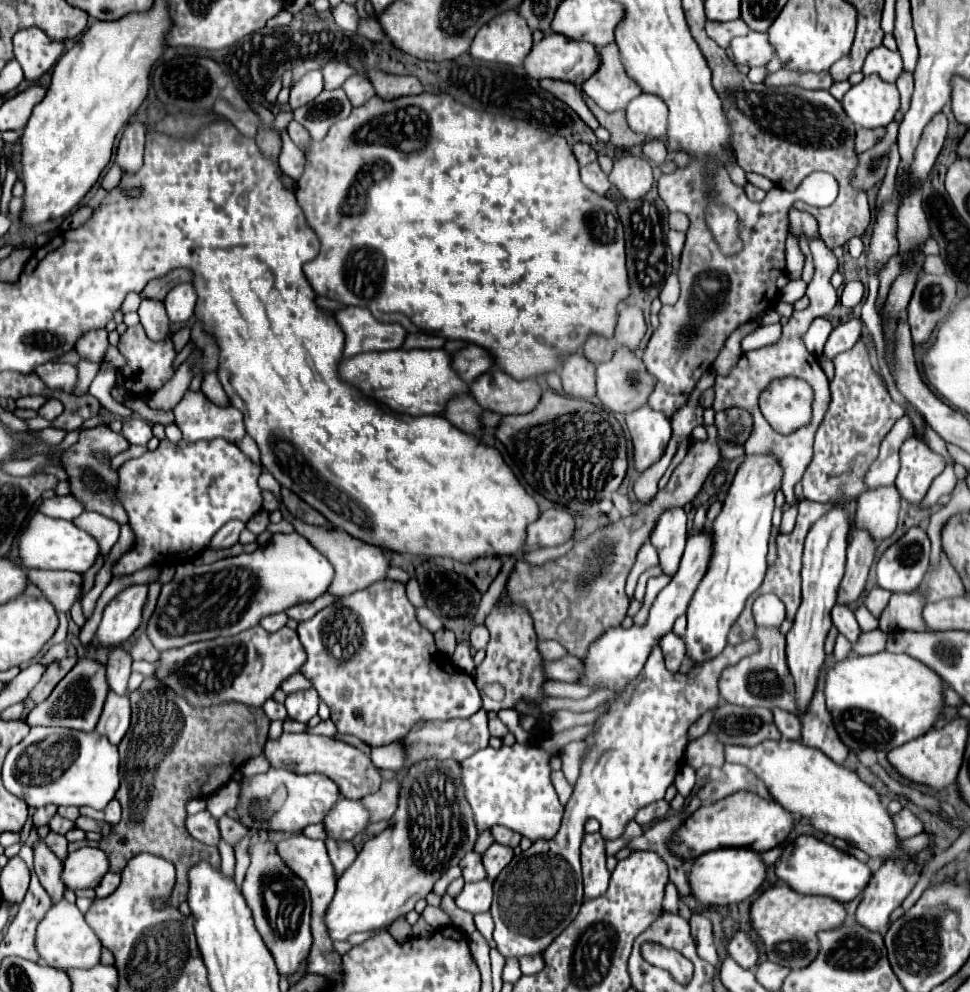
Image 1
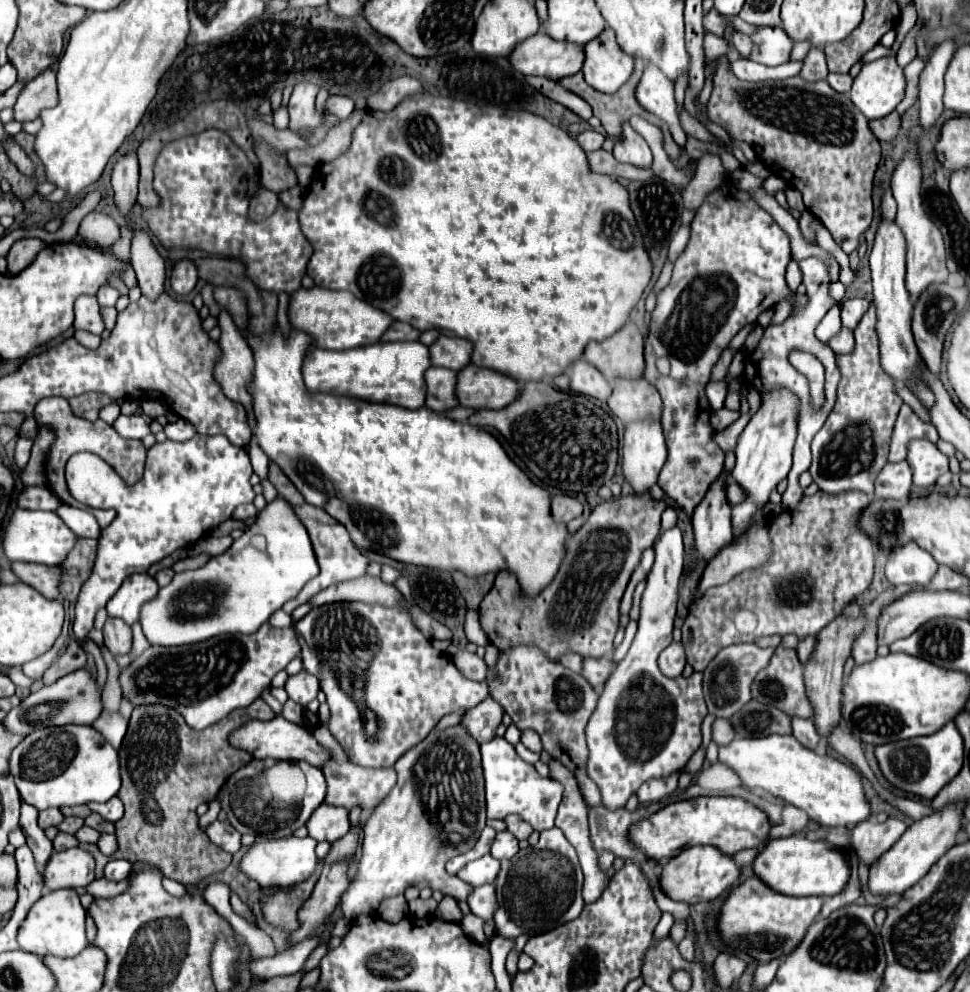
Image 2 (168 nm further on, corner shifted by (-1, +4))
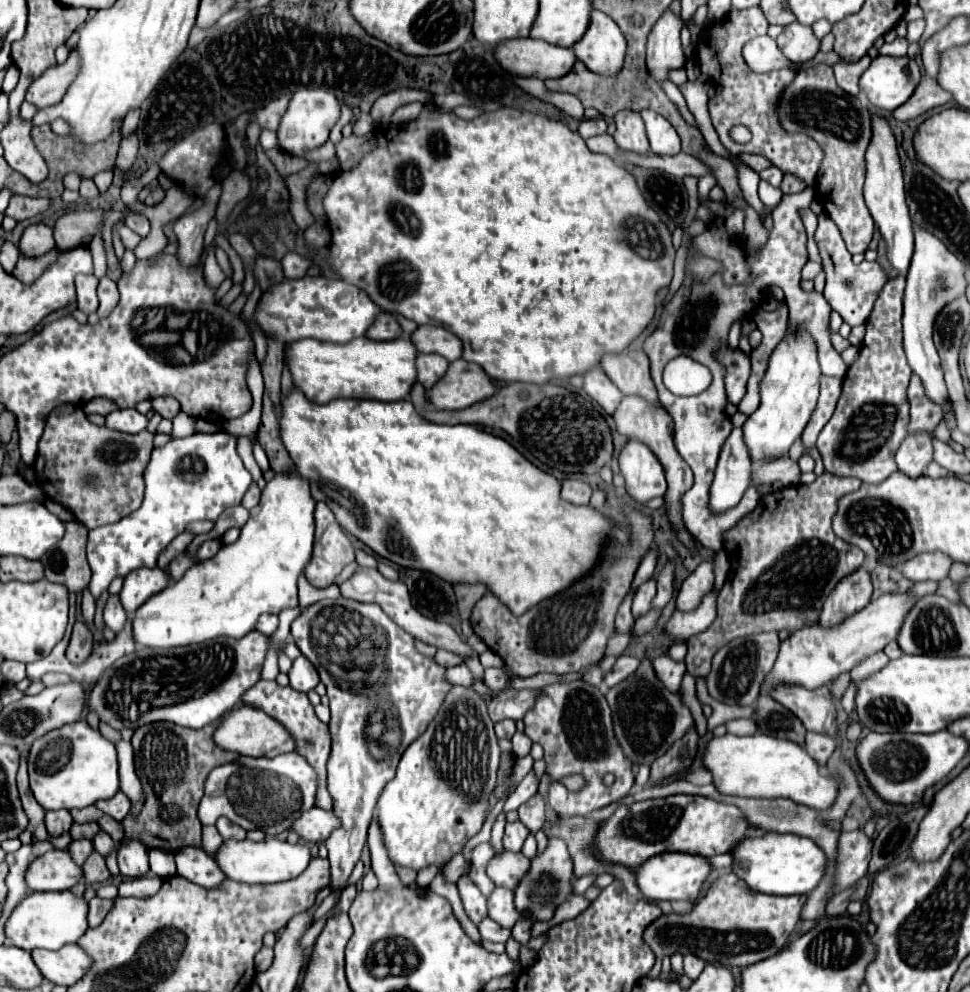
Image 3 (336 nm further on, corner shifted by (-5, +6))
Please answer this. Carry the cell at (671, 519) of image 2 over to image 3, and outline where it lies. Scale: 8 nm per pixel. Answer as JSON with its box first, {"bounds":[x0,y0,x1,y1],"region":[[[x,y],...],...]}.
{"bounds":[631,550,657,590],"region":[[[650,550],[639,564],[631,588],[637,590],[641,584],[652,578],[656,564],[657,552]]]}

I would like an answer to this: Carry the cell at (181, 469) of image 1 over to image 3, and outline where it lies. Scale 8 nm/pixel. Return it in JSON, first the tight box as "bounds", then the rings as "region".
{"bounds":[87,431,251,599],"region":[[[227,431],[195,433],[153,449],[151,461],[145,467],[143,505],[119,523],[89,531],[87,559],[93,573],[89,583],[93,597],[97,599],[117,575],[125,577],[133,569],[155,567],[159,553],[187,523],[199,519],[215,521],[227,507],[241,503],[251,481],[249,471],[237,455],[237,437]]]}

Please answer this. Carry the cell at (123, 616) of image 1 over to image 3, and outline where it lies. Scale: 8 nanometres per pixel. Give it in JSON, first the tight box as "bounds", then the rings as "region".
{"bounds":[121,567,169,617],"region":[[[141,567],[137,571],[131,571],[125,577],[125,583],[123,583],[123,589],[121,589],[121,603],[123,603],[125,611],[127,611],[127,615],[133,617],[135,611],[151,595],[163,591],[167,585],[169,585],[167,573],[163,569],[159,569],[159,567],[153,567],[153,569]]]}

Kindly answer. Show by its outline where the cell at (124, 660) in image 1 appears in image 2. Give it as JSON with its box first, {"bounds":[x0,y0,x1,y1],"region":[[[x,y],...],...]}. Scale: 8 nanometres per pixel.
{"bounds":[103,619,131,657],"region":[[[107,619],[103,627],[105,647],[111,651],[113,657],[127,655],[131,651],[131,627],[127,627],[121,619]]]}

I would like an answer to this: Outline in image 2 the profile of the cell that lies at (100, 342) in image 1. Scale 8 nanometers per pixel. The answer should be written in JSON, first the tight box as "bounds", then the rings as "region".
{"bounds":[75,297,105,335],"region":[[[79,297],[75,301],[75,329],[89,331],[93,335],[101,335],[105,329],[101,309],[97,305],[97,297]]]}

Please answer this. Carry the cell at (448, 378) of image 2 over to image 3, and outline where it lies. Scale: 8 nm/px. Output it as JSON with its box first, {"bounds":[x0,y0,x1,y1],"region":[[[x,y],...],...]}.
{"bounds":[415,353,449,389],"region":[[[419,353],[415,365],[419,369],[419,381],[425,389],[429,389],[437,379],[441,379],[441,375],[445,375],[449,361],[437,353]]]}

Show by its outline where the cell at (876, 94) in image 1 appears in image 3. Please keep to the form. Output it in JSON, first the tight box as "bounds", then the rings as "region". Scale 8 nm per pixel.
{"bounds":[859,55,921,111],"region":[[[877,55],[869,69],[861,75],[859,87],[867,101],[881,111],[895,111],[915,91],[921,67],[909,55]]]}

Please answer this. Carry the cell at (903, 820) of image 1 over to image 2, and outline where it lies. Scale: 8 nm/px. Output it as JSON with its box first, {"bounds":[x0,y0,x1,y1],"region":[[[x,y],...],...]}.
{"bounds":[851,817,907,865],"region":[[[889,817],[883,823],[865,821],[851,831],[855,853],[859,855],[859,859],[863,859],[869,865],[881,853],[885,853],[885,849],[889,849],[897,841],[897,837],[905,833],[905,829],[907,829],[907,823],[899,817]]]}

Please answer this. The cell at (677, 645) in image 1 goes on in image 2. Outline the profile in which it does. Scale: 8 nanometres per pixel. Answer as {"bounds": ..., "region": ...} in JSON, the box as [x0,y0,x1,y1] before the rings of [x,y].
{"bounds":[659,641,685,677],"region":[[[673,641],[659,655],[659,669],[667,677],[677,677],[677,675],[683,673],[683,667],[685,667],[685,649],[683,649],[683,643],[675,643]]]}

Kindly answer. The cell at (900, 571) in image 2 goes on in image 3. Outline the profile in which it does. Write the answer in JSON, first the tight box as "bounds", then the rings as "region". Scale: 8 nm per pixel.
{"bounds":[901,551,953,581],"region":[[[935,551],[935,553],[921,553],[909,559],[901,571],[911,581],[927,581],[927,579],[939,581],[949,575],[951,565],[953,565],[953,559],[949,555]]]}

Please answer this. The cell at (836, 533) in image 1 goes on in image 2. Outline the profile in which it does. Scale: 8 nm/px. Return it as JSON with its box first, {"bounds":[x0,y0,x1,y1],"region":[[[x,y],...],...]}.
{"bounds":[797,635,817,665],"region":[[[817,635],[799,637],[799,643],[797,643],[797,657],[799,657],[799,661],[801,661],[803,665],[811,659],[815,647],[817,647]]]}

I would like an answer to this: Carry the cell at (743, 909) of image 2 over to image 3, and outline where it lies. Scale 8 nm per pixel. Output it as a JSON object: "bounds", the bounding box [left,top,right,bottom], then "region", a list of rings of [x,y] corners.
{"bounds":[643,875,805,969],"region":[[[721,875],[693,907],[685,913],[669,913],[657,917],[643,931],[643,941],[655,953],[655,967],[661,969],[663,957],[671,957],[675,951],[685,955],[697,955],[705,963],[723,967],[747,967],[771,957],[785,947],[787,937],[799,921],[805,895],[775,897],[751,891],[737,875]]]}

